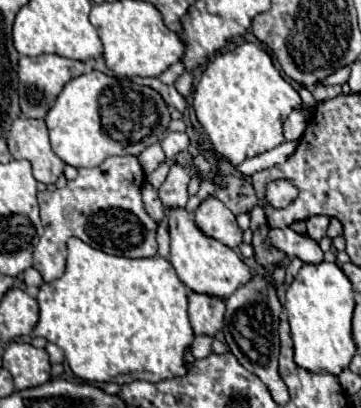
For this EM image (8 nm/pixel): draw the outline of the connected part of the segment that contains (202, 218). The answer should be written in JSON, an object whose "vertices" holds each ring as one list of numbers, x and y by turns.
{"vertices":[[213,195,205,199,195,211,195,225,207,237,217,239,231,249,241,245,241,229,237,227,235,215]]}

